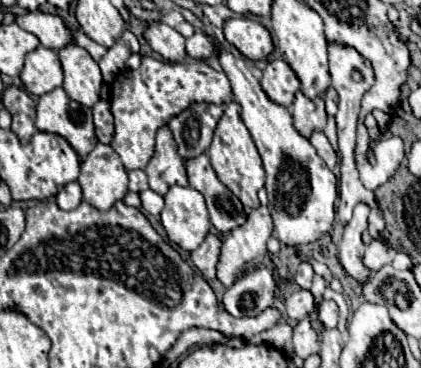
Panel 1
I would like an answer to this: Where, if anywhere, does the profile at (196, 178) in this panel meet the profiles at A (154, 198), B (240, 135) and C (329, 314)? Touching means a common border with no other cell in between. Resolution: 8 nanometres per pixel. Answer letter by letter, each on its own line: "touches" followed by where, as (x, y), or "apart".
A: apart
B: touches (222, 182)
C: apart

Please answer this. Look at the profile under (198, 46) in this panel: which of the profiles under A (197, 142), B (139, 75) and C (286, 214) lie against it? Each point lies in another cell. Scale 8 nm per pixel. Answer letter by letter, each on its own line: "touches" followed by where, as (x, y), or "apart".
A: apart
B: touches (198, 60)
C: touches (216, 49)

